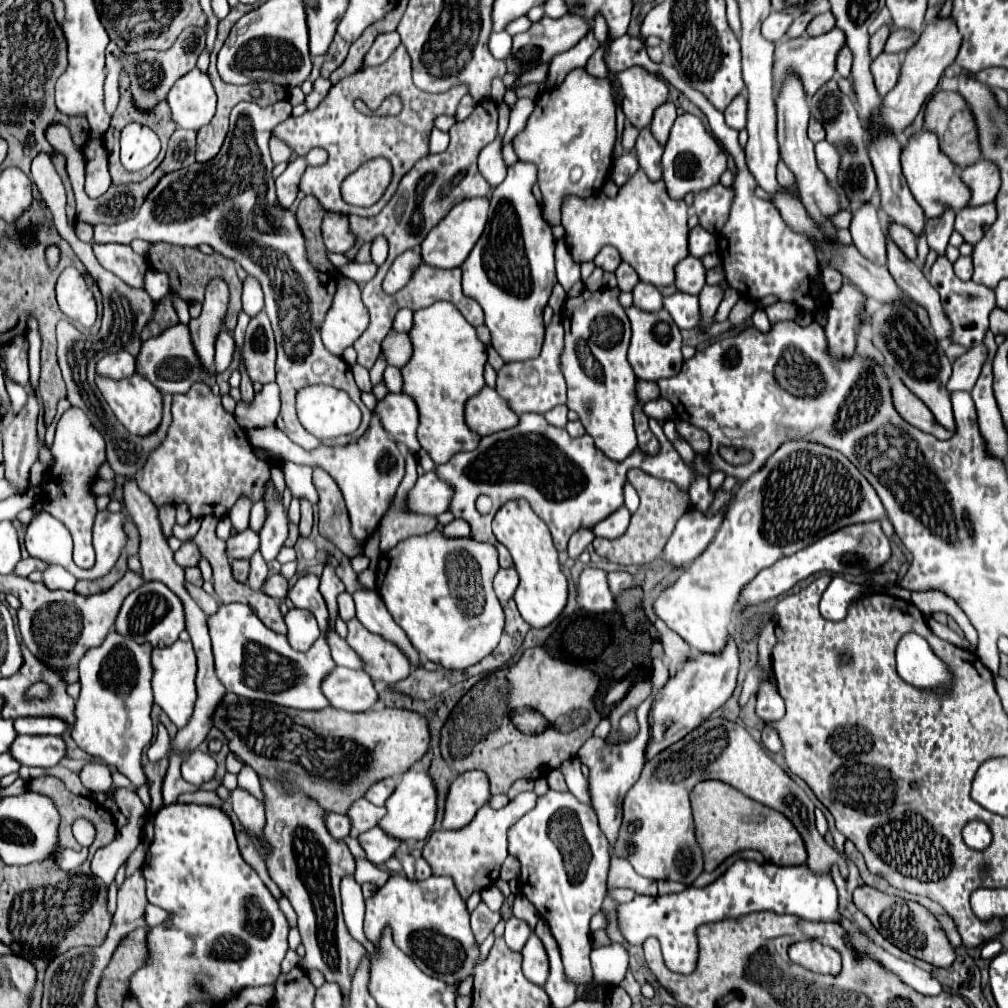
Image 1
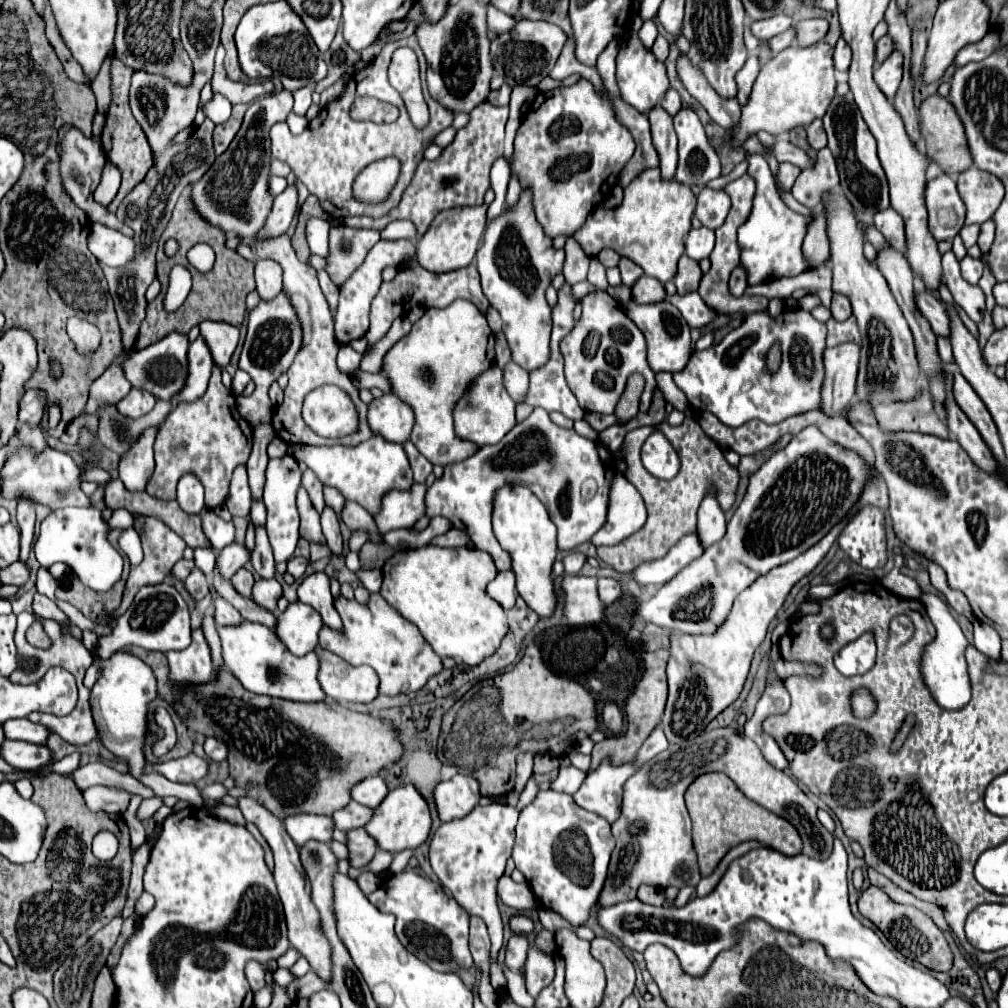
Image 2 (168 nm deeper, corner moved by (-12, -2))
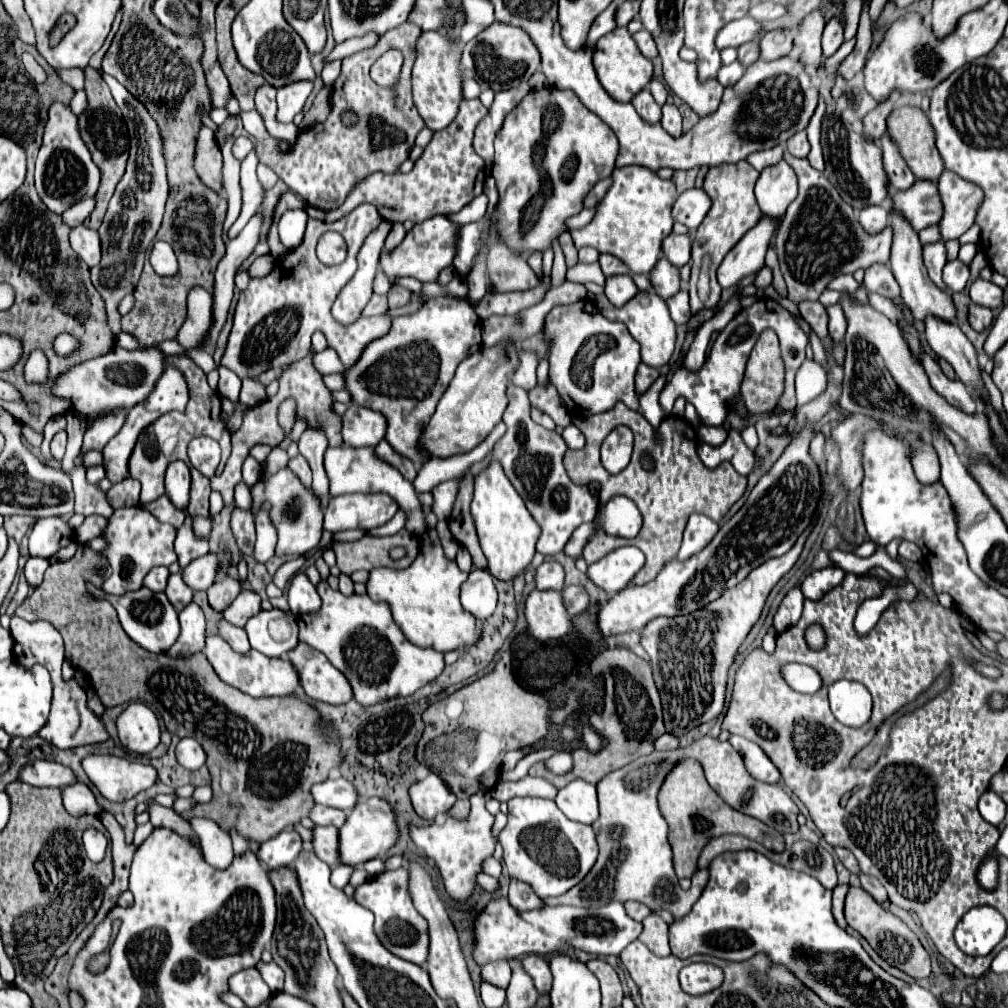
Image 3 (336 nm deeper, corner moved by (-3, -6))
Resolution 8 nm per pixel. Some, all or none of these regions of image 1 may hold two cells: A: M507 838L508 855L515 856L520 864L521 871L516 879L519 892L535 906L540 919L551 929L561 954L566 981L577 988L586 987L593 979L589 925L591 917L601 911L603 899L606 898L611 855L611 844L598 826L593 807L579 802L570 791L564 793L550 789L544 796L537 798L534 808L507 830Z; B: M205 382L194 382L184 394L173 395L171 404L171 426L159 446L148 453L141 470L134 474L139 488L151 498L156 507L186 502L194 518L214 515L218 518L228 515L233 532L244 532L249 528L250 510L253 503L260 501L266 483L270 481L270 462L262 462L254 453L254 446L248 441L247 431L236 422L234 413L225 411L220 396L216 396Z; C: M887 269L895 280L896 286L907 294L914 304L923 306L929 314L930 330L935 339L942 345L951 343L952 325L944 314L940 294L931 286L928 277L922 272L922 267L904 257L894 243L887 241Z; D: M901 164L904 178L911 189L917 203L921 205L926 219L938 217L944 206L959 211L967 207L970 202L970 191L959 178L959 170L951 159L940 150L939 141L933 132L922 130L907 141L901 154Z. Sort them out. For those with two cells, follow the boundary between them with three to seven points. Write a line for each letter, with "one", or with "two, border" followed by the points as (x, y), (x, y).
A: one
B: two, border (254, 502), (249, 497), (242, 495), (231, 506), (228, 514)
C: one
D: one

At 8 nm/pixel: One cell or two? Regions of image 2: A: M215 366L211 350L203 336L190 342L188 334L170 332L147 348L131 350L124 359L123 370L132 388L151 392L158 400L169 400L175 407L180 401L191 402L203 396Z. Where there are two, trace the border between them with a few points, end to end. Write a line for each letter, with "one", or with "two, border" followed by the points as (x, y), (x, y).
A: two, border (190, 342), (187, 351), (188, 370), (185, 386), (170, 400)

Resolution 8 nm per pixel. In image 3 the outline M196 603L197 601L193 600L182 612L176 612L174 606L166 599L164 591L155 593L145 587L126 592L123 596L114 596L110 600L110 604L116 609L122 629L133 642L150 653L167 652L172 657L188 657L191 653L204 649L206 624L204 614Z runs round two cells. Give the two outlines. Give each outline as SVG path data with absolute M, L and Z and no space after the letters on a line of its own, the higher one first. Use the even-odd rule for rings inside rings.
M142 587L137 591L126 592L123 596L114 596L110 604L116 609L126 635L150 653L167 652L179 636L179 612L166 599L164 591L155 593Z
M193 600L179 612L180 632L174 644L167 650L172 657L188 657L191 653L203 651L207 632L204 614Z

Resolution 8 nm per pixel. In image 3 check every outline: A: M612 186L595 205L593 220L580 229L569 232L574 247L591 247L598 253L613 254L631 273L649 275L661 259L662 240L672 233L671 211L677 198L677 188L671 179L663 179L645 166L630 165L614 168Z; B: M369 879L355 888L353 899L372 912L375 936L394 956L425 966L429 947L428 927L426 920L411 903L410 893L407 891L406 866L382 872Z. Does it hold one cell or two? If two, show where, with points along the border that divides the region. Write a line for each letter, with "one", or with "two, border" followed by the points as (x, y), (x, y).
A: one
B: one

